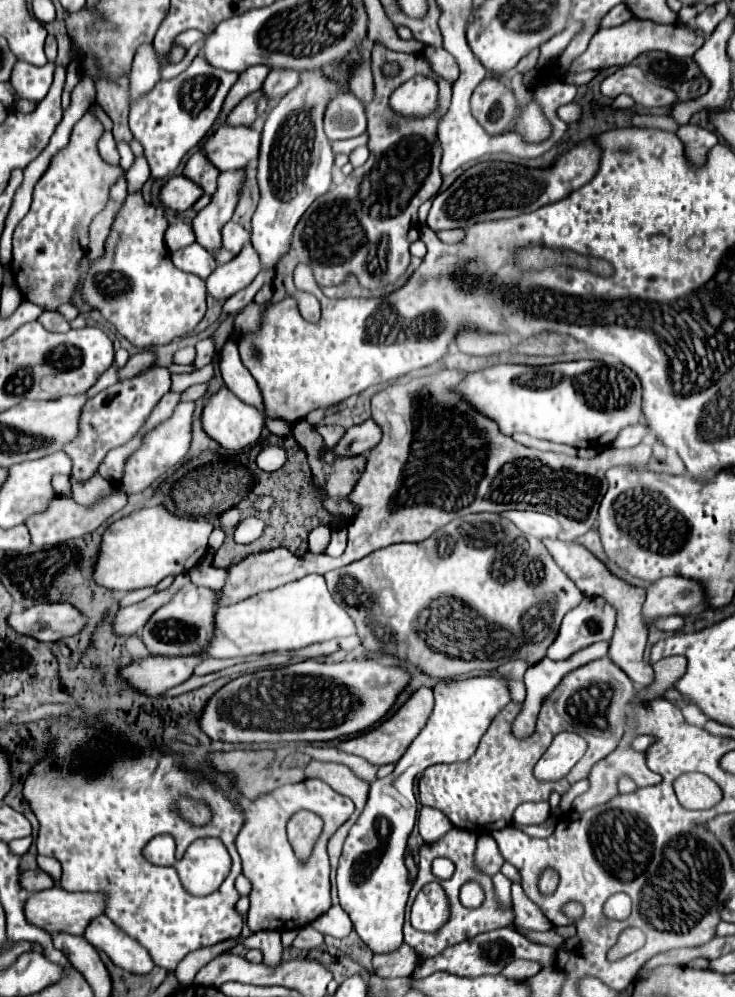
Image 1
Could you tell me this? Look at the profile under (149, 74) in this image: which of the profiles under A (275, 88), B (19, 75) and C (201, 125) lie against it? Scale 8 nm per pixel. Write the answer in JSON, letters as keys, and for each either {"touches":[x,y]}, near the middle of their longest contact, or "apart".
{"A":"apart","B":"apart","C":{"touches":[146,92]}}

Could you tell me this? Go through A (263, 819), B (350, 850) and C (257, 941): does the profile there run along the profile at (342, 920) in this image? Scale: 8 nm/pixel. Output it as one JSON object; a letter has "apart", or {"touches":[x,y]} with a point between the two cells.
{"A":{"touches":[322,914]},"B":{"touches":[348,916]},"C":"apart"}

